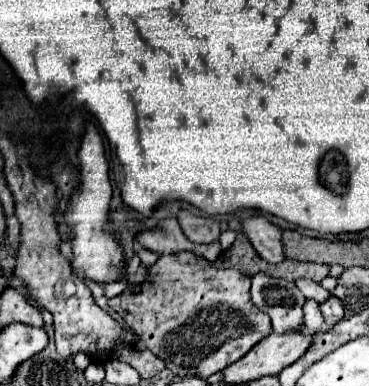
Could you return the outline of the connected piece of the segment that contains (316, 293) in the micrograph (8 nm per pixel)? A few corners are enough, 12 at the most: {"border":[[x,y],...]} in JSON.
{"border":[[296,280],[306,298],[322,304],[330,292],[312,280]]}

